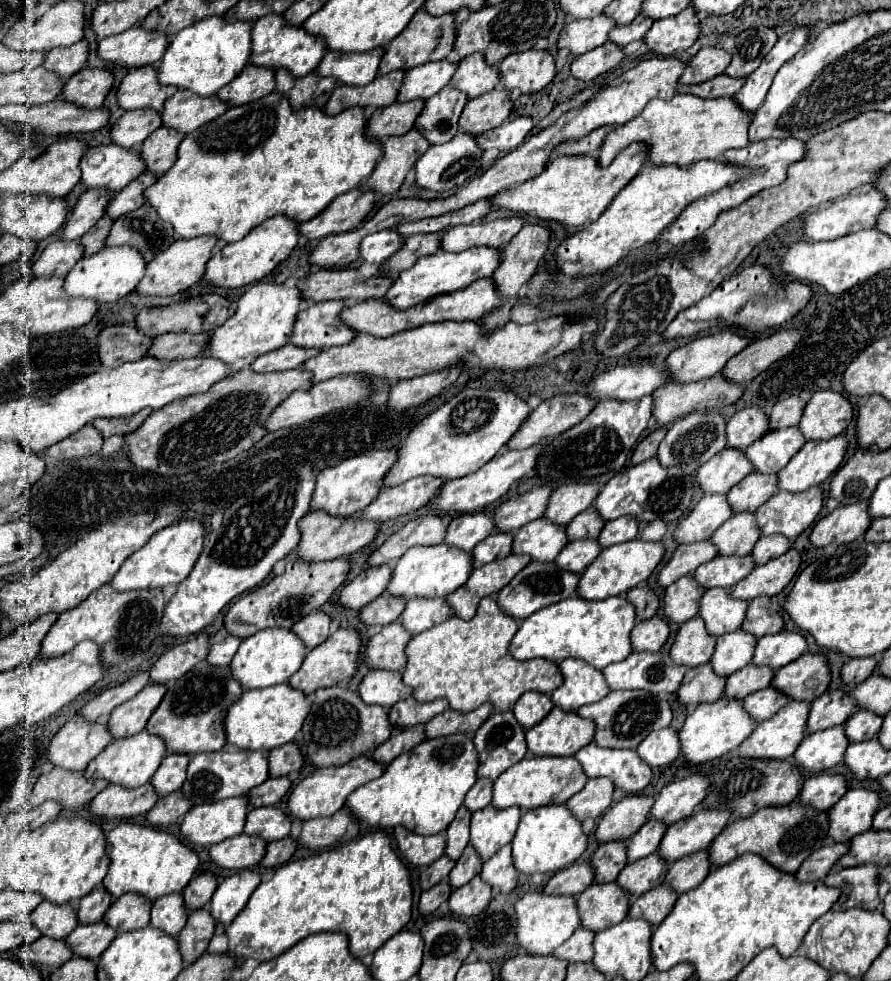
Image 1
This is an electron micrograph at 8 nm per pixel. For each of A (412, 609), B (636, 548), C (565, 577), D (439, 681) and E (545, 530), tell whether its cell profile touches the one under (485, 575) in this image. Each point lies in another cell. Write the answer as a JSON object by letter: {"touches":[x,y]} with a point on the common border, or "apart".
{"A":{"touches":[450,605]},"B":"apart","C":{"touches":[514,577]},"D":{"touches":[477,609]},"E":{"touches":[524,554]}}

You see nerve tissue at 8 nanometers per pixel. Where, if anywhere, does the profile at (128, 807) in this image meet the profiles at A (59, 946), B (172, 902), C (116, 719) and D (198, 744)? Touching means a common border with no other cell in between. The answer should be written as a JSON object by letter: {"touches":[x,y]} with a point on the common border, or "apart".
{"A":"apart","B":"apart","C":"apart","D":"apart"}

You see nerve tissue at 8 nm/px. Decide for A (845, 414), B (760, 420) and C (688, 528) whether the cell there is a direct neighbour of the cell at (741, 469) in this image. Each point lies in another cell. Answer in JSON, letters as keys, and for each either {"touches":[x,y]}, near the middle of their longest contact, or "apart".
{"A":"apart","B":{"touches":[736,448]},"C":{"touches":[716,493]}}

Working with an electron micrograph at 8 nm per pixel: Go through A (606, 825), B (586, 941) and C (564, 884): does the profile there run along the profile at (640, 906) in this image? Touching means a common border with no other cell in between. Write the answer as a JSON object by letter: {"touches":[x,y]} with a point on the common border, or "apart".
{"A":"apart","B":"apart","C":"apart"}

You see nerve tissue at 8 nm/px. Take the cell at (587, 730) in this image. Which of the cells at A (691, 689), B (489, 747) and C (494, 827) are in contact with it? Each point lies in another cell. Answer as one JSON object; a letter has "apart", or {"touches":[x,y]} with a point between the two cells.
{"A":"apart","B":{"touches":[525,742]},"C":"apart"}

